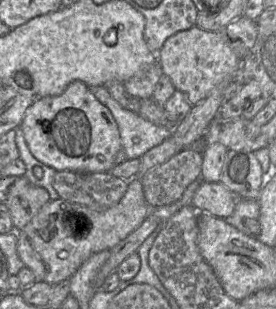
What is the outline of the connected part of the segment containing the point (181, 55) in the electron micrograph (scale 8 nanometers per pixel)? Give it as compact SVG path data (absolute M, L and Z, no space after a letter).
M196 25L170 36L157 52L157 61L163 74L169 77L176 90L185 94L192 106L202 102L222 82L235 80L241 70L241 60L231 49L222 33L206 31Z

